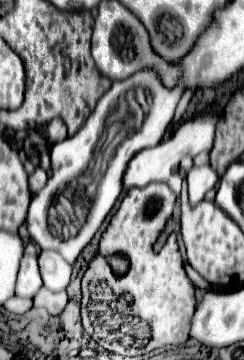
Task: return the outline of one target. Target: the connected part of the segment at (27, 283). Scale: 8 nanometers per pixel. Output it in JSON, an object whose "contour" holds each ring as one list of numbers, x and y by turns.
{"contour":[[25,254,21,260,21,270,19,270,19,278,17,278,17,296,33,298,41,290,41,286,43,286,43,282,39,276,37,256]]}

